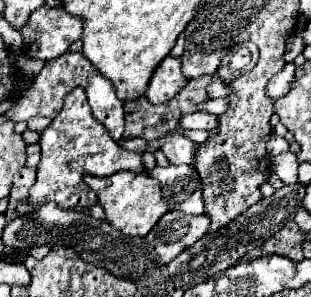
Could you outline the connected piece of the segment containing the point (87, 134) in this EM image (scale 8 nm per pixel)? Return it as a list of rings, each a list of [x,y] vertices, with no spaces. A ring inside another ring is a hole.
[[[75,87],[65,95],[65,105],[53,123],[41,133],[41,161],[37,165],[37,181],[29,189],[29,197],[17,205],[17,215],[29,215],[43,203],[57,203],[63,209],[88,208],[98,203],[97,195],[84,183],[83,175],[109,177],[117,171],[145,171],[139,153],[131,153],[117,145],[105,127],[93,117],[87,95],[81,87]],[[76,204],[76,205],[71,205]]]

